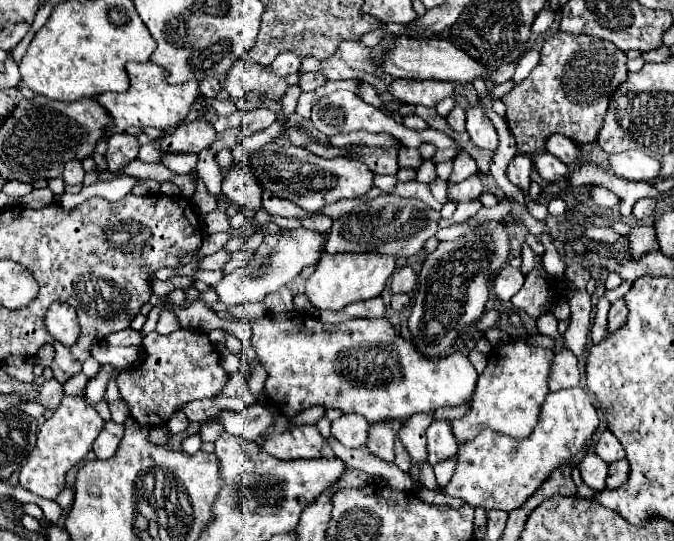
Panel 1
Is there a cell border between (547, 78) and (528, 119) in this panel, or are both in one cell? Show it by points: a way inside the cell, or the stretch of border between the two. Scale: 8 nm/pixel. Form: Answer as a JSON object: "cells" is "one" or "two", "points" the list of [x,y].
{"cells":"one","points":[[535,115]]}

